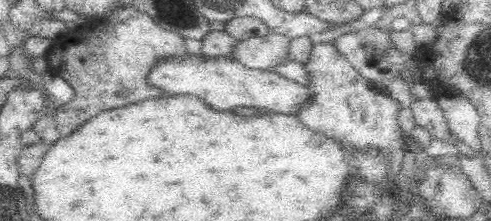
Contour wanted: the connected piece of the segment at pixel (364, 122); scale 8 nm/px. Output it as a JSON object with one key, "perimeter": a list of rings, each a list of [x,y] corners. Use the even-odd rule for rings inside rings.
{"perimeter":[[[318,42],[314,44],[310,62],[306,65],[312,75],[312,90],[315,101],[306,105],[297,112],[297,117],[302,122],[320,132],[331,134],[340,138],[346,146],[380,146],[380,148],[392,148],[394,154],[394,168],[400,166],[400,160],[404,156],[402,148],[403,131],[398,125],[397,113],[400,110],[398,102],[388,94],[380,94],[370,89],[367,81],[350,64],[344,53],[333,42]]]}

